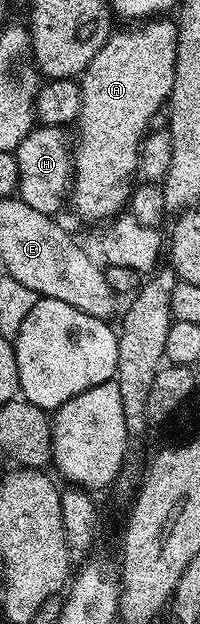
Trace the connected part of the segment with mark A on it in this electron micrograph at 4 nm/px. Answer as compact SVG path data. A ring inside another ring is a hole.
M155 18L131 26L128 32L112 31L105 46L97 50L93 62L79 80L81 108L77 121L79 141L73 144L73 179L69 204L83 220L107 220L120 215L128 207L131 190L139 171L139 145L152 127L151 119L168 103L173 90L173 70L177 62L178 23L171 18Z

